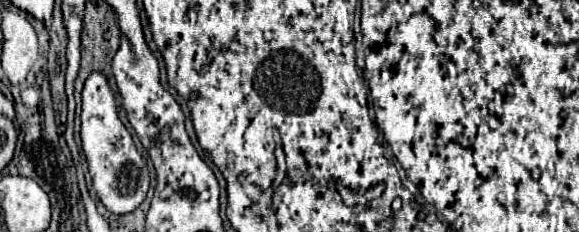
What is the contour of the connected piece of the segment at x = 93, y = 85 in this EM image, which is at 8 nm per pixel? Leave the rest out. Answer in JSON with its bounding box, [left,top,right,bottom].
[81,71,149,215]

